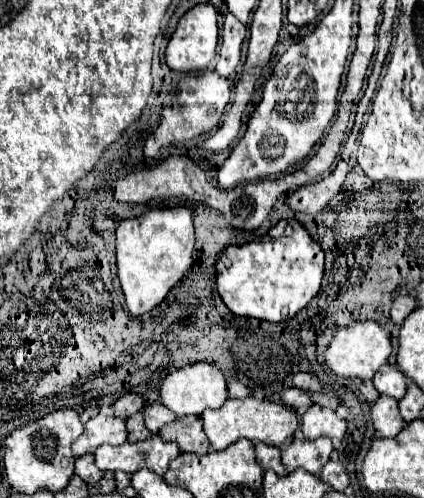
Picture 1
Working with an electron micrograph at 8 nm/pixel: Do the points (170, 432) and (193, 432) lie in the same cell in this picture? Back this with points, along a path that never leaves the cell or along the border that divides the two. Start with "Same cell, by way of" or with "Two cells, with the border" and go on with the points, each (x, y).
Same cell, by way of (182, 430)

